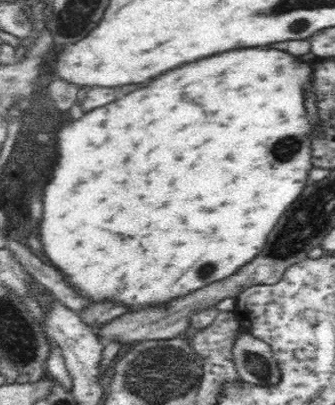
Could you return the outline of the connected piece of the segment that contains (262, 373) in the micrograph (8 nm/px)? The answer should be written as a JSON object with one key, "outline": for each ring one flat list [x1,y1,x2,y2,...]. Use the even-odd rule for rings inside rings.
{"outline":[[241,334,233,348,235,367,250,386,272,388,281,384,282,375,270,347,249,334]]}

